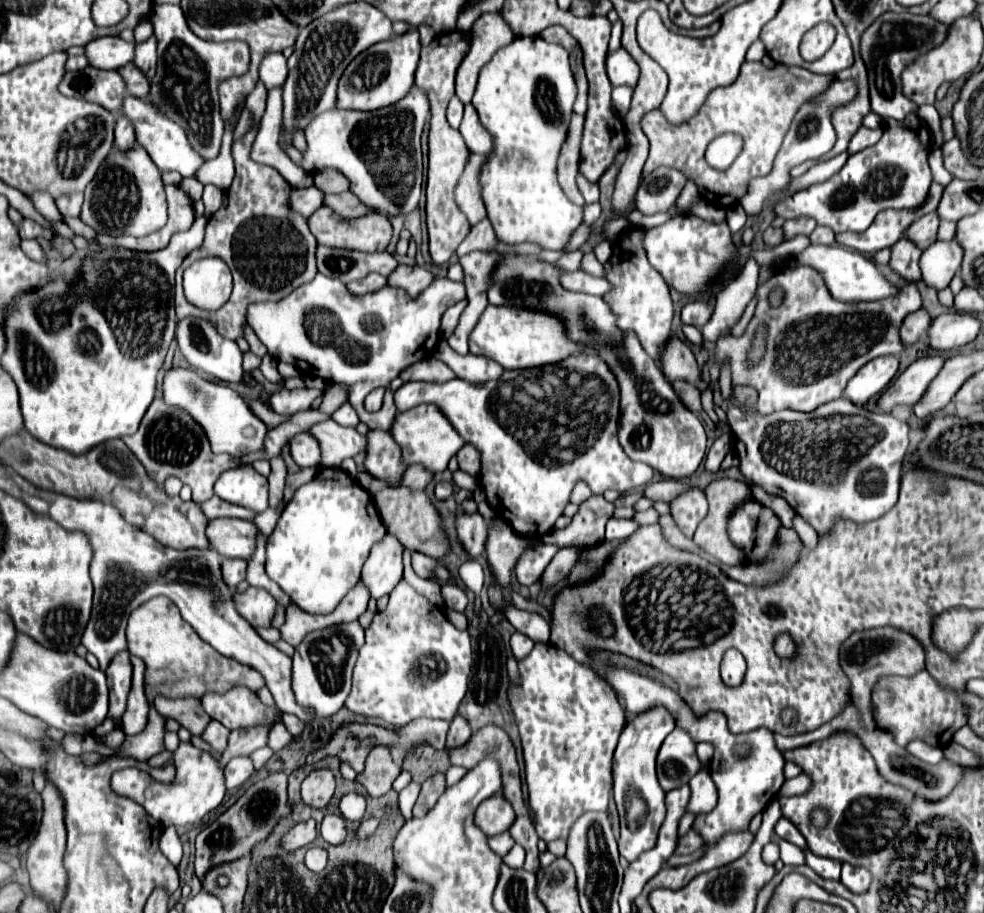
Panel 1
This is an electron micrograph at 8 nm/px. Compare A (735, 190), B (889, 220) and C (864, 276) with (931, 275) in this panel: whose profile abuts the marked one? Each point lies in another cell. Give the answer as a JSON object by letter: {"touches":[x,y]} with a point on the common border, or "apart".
{"A":"apart","B":"apart","C":"apart"}

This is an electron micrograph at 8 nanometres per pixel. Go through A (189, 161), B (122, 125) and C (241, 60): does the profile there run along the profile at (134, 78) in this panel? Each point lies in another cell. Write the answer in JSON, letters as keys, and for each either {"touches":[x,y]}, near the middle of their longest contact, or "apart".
{"A":{"touches":[137,96]},"B":"apart","C":{"touches":[149,88]}}

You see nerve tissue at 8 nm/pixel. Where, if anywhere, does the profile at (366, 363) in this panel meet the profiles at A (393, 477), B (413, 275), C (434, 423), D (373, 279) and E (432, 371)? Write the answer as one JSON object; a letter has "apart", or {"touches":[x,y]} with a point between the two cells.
{"A":{"touches":[380,429]},"B":{"touches":[407,291]},"C":{"touches":[393,423]},"D":{"touches":[364,293]},"E":{"touches":[411,364]}}

